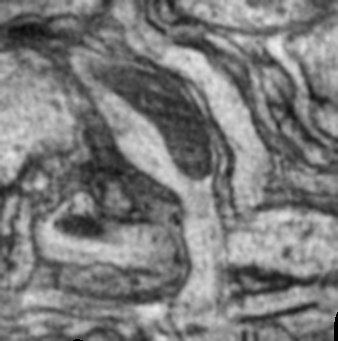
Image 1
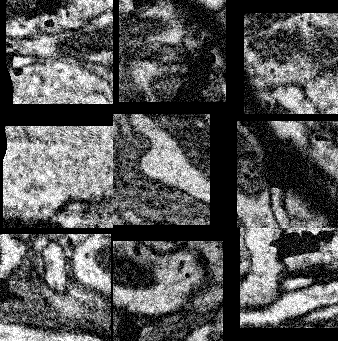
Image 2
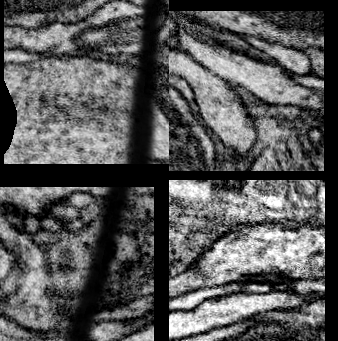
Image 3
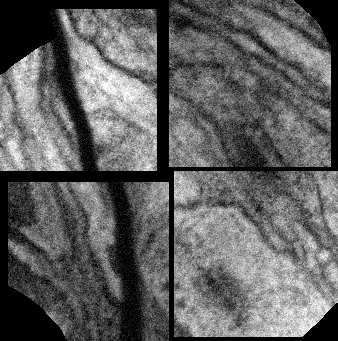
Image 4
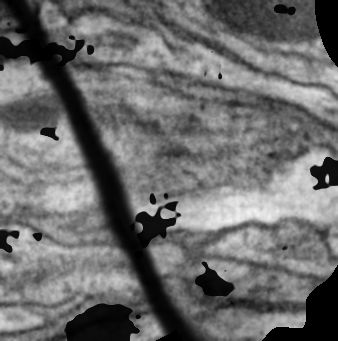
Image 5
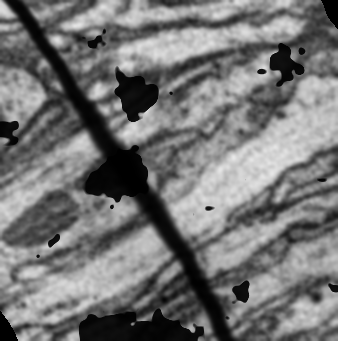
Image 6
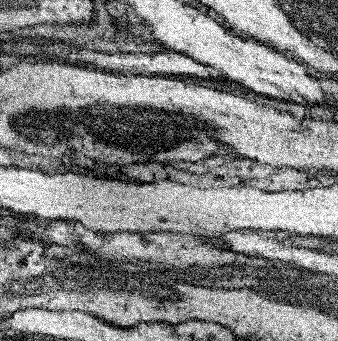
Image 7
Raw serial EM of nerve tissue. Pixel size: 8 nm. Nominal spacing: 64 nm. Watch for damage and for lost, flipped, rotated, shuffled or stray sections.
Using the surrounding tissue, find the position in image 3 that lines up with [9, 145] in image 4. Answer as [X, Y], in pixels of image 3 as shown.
[303, 59]

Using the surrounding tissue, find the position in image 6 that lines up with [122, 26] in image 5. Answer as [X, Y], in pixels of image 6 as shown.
[78, 73]

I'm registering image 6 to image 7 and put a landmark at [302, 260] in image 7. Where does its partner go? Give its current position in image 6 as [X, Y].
[309, 193]

